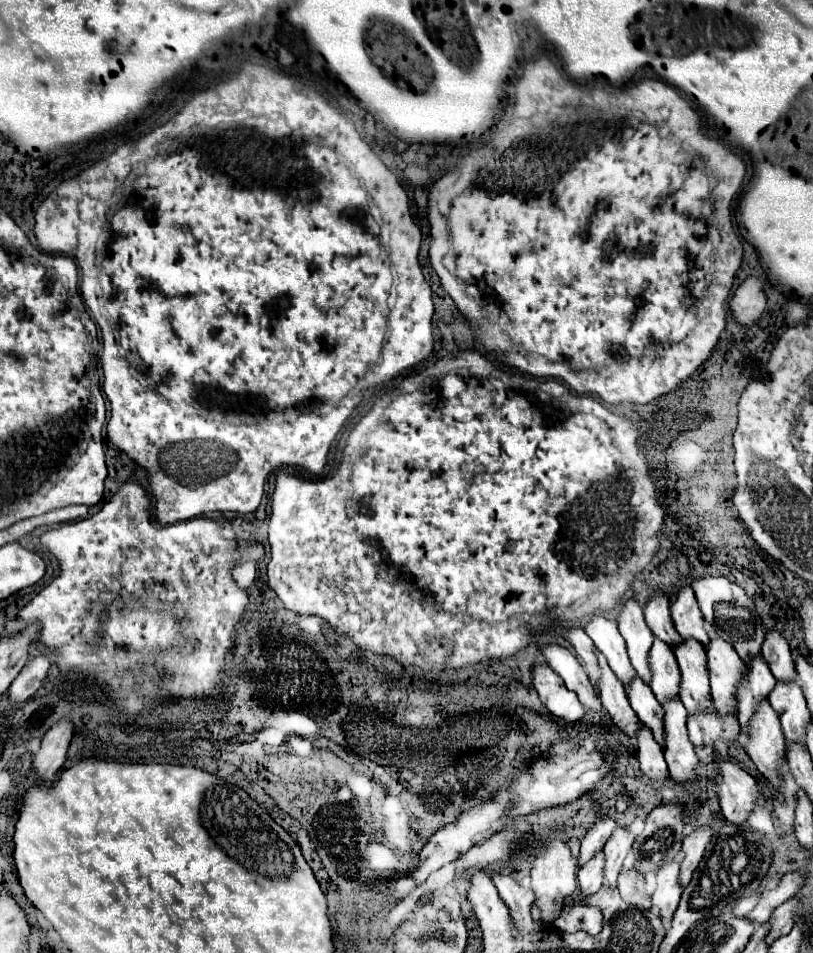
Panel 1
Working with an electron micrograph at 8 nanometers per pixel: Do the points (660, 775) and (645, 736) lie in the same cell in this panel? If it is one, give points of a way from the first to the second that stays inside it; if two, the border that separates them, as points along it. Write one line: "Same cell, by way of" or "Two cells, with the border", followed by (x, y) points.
Same cell, by way of (648, 756)

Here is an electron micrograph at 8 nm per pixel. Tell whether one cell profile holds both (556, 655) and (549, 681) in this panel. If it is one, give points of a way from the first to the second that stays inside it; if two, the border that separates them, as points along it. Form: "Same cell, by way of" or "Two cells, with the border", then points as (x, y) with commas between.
Two cells, with the border (545, 664), (549, 665), (559, 674), (569, 690), (577, 694), (579, 702), (586, 708), (587, 712)

